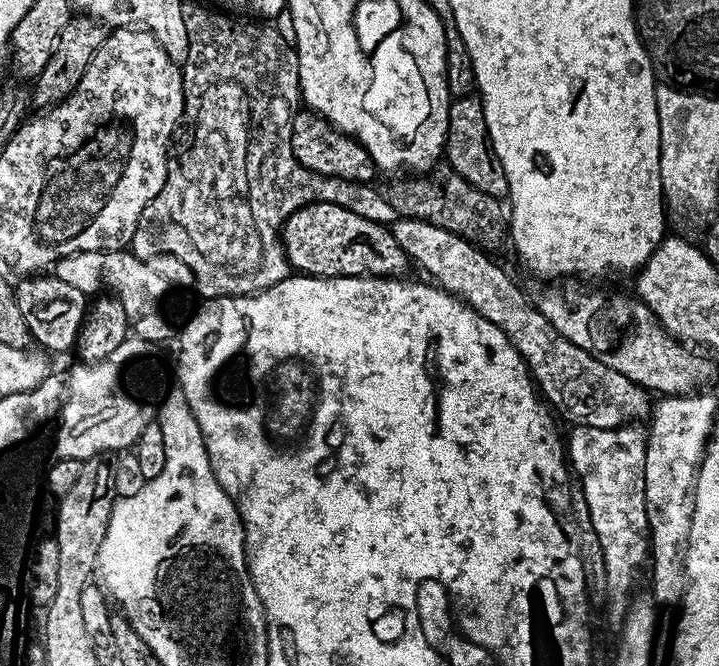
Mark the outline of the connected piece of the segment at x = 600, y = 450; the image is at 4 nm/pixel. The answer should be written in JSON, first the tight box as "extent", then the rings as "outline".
{"extent":[566,425,650,621],"outline":[[[575,425],[566,436],[566,458],[575,476],[582,480],[591,521],[598,534],[606,564],[608,600],[606,612],[623,621],[636,575],[650,556],[648,507],[646,506],[645,433],[636,426],[599,428]]]}

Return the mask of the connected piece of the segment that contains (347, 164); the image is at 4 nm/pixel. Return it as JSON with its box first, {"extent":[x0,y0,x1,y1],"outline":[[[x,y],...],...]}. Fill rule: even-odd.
{"extent":[290,110,378,184],"outline":[[[296,110],[292,114],[290,146],[297,162],[315,176],[342,178],[352,184],[372,184],[375,176],[378,176],[378,169],[366,146],[345,132],[339,132],[325,116],[311,110],[303,111]]]}

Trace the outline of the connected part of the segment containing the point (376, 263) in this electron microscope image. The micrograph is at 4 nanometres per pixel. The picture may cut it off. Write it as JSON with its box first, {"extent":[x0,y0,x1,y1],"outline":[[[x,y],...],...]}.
{"extent":[280,203,410,279],"outline":[[[312,203],[300,207],[284,221],[280,240],[285,259],[295,267],[295,271],[319,276],[320,279],[363,275],[400,278],[410,267],[407,254],[387,225],[363,218],[333,203]]]}

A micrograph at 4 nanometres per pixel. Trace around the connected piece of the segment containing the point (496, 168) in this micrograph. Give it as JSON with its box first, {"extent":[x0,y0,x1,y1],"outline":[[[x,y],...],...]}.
{"extent":[443,94,508,198],"outline":[[[469,94],[457,96],[448,106],[448,133],[444,139],[443,155],[448,156],[447,167],[466,178],[470,186],[478,186],[482,194],[490,194],[497,198],[507,197],[508,183],[506,170],[502,170],[502,162],[492,149],[492,139],[488,137],[484,102],[479,95]]]}

